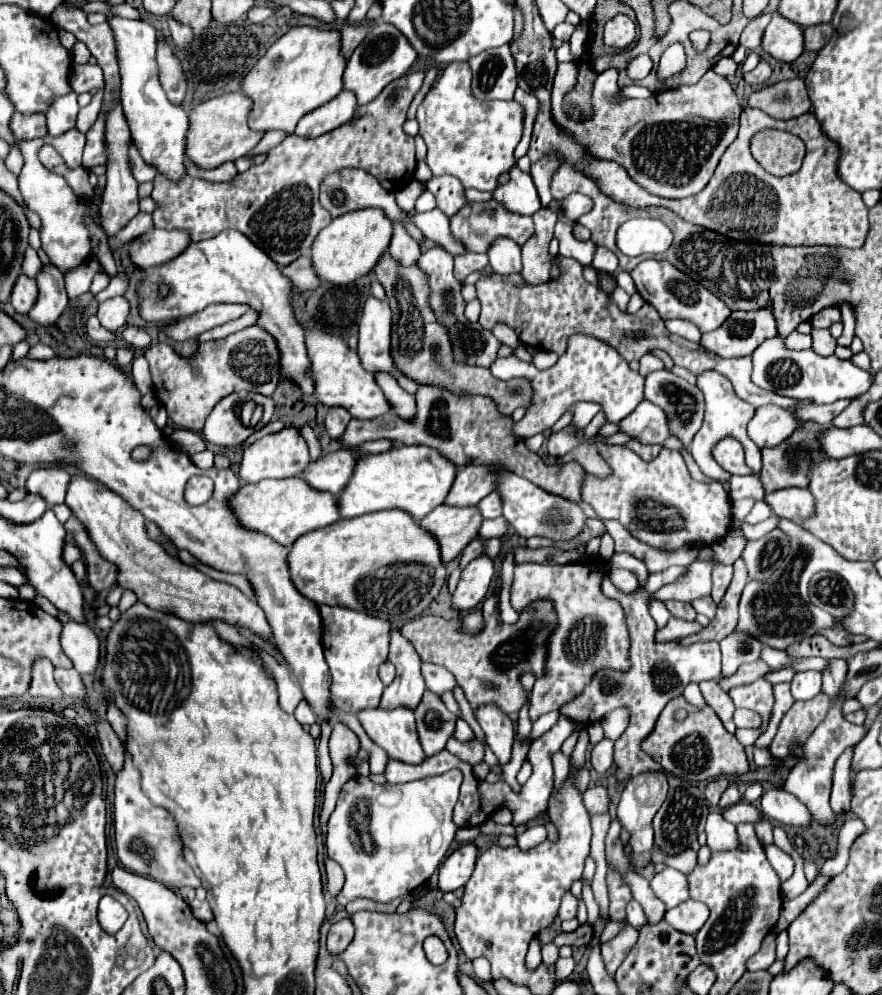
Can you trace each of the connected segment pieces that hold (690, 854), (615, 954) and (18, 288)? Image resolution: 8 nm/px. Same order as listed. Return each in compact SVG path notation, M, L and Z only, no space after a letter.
M691 847L674 856L669 856L659 851L654 853L651 861L653 865L657 863L665 863L667 866L688 875L697 864L697 853Z
M624 925L624 929L612 941L600 945L602 947L602 959L604 959L610 975L616 973L622 959L632 951L636 941L638 941L638 931L634 931L634 927L630 927L630 925Z
M20 275L18 277L18 283L14 285L14 291L12 291L12 297L10 297L10 303L12 307L22 313L22 315L28 315L28 311L32 309L32 305L36 303L38 299L38 287L36 287L36 281L26 277L26 275Z

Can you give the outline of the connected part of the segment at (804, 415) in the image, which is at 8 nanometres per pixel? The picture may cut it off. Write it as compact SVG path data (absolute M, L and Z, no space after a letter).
M850 399L838 401L838 403L830 403L830 405L826 405L826 407L796 407L796 409L792 409L792 411L794 411L800 419L816 421L816 423L828 427L828 425L832 423L832 419L834 419L838 413L842 413L842 409L848 407L848 405L850 405Z

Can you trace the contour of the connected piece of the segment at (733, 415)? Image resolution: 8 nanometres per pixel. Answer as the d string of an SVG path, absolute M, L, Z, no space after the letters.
M704 371L704 373L700 373L700 375L698 375L698 389L700 389L700 391L704 393L704 397L706 397L706 417L704 417L702 429L700 429L698 435L694 437L694 443L692 443L692 447L690 447L690 453L692 453L692 457L696 459L696 463L700 465L700 469L702 469L706 475L718 479L718 475L712 475L712 473L714 473L714 471L712 471L712 465L714 465L714 463L712 463L712 461L714 461L712 449L714 449L714 445L716 445L718 441L722 441L724 437L734 437L734 439L738 439L738 441L742 443L742 447L744 447L744 451L746 451L746 463L748 463L754 471L760 471L760 467L762 467L760 449L752 443L752 439L750 439L748 433L746 433L746 425L748 425L748 421L754 417L756 409L754 409L750 403L742 401L742 399L736 395L736 391L734 391L730 379L726 379L726 375L720 375L718 371Z

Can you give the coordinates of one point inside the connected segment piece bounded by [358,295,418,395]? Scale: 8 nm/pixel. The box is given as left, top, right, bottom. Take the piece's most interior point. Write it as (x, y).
(374, 328)

